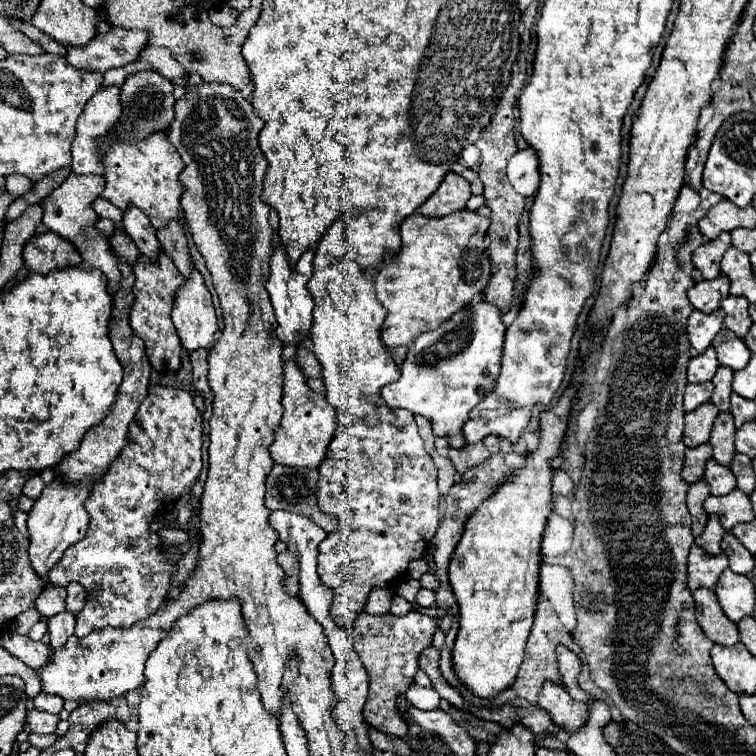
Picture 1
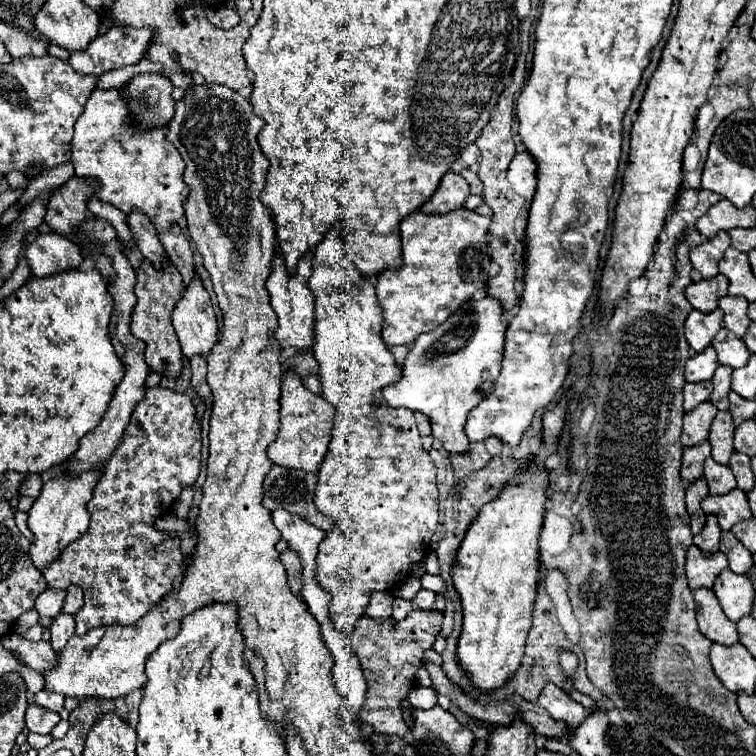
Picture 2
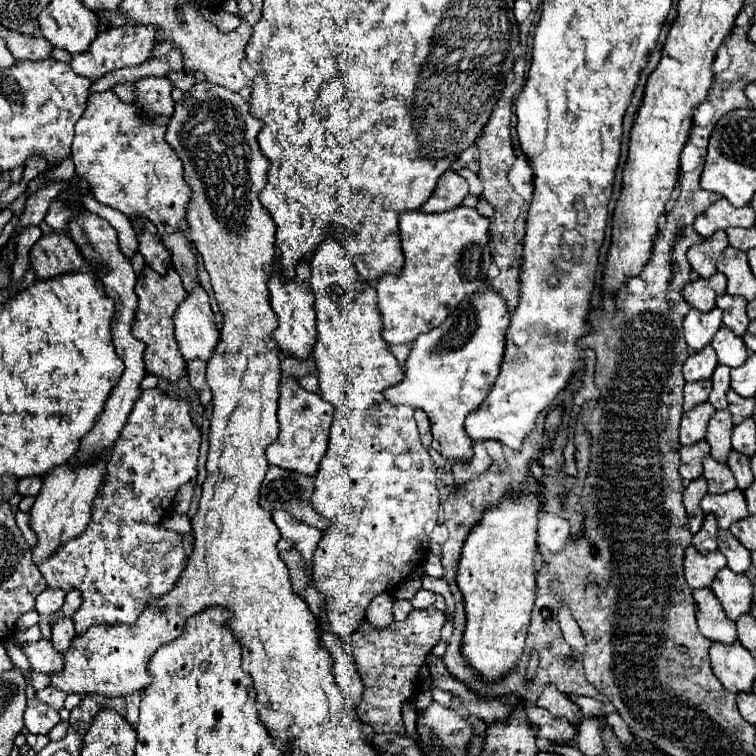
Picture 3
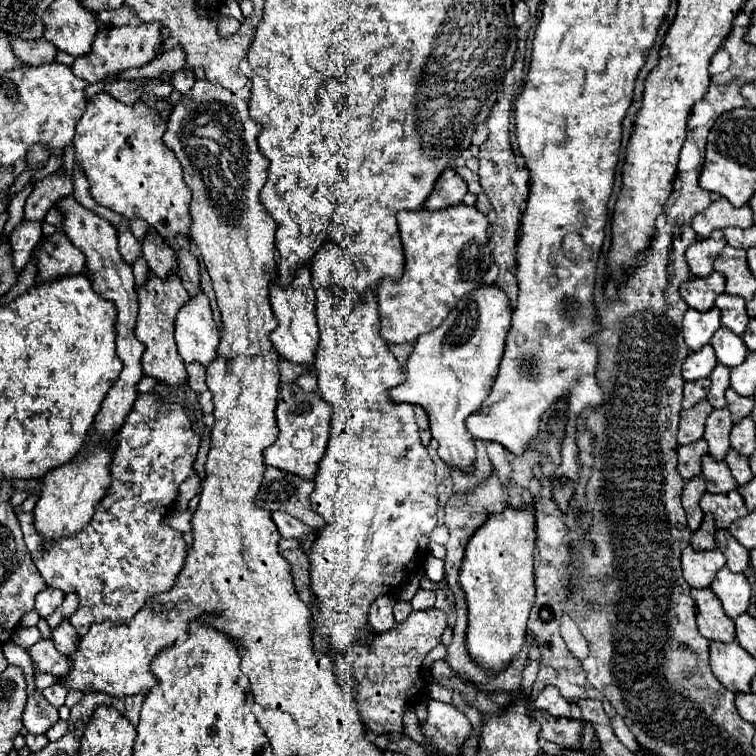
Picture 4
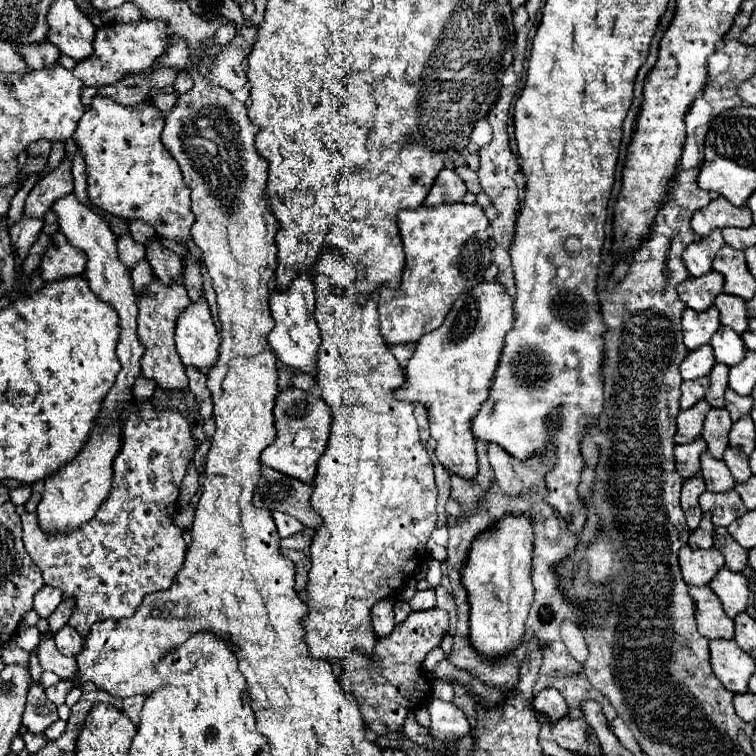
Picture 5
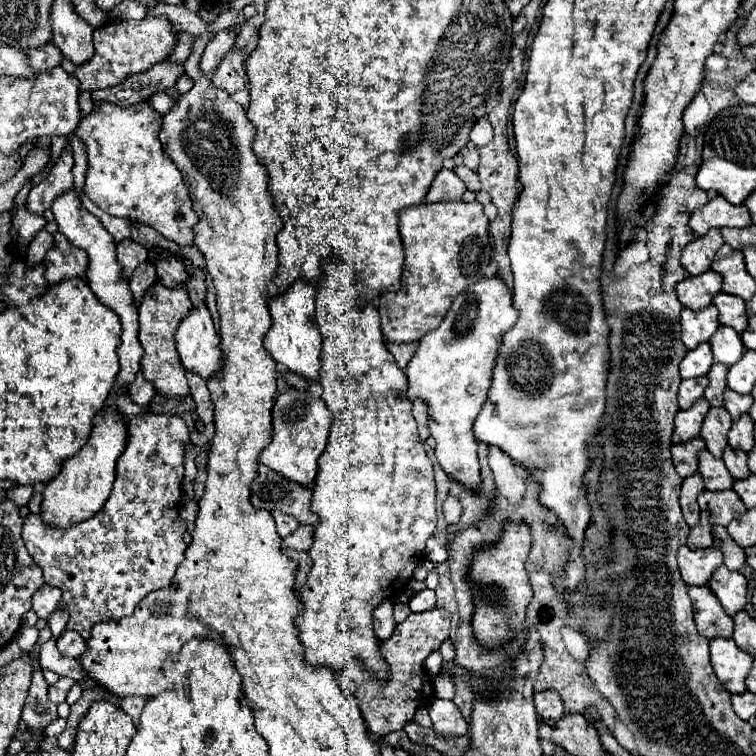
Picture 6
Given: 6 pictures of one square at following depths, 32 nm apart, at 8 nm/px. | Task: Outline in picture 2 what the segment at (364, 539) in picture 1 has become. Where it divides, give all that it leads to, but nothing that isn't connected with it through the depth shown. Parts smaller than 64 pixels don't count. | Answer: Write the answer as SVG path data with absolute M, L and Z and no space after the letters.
M336 224L316 246L308 286L316 298L312 356L320 366L318 378L322 384L322 398L336 410L332 440L318 468L314 492L314 506L334 520L334 528L326 532L318 546L316 580L320 588L332 596L328 610L334 628L350 636L356 622L362 618L372 592L398 586L408 578L410 566L424 562L424 556L430 552L430 540L438 526L438 488L436 466L430 454L422 448L414 412L396 412L382 398L382 388L398 382L402 368L396 366L392 352L382 340L382 308L378 308L374 286L370 284L370 278L364 278L346 258L340 232L342 226Z

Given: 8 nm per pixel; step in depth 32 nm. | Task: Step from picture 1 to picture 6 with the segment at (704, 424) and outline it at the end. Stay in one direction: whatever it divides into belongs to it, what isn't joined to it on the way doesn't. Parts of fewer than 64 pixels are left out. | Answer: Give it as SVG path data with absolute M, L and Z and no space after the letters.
M700 398L688 410L680 410L674 416L672 442L680 444L680 442L686 442L686 440L692 440L694 436L698 436L700 428L702 428L702 420L704 420L708 408L710 408L710 404L704 398Z

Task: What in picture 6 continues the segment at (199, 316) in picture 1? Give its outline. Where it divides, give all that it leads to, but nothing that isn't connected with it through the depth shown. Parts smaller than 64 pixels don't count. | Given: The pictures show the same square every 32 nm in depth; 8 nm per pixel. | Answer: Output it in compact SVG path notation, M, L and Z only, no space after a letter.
M192 308L182 320L176 332L176 348L186 370L212 380L224 366L224 354L220 350L220 336L212 324L208 308Z

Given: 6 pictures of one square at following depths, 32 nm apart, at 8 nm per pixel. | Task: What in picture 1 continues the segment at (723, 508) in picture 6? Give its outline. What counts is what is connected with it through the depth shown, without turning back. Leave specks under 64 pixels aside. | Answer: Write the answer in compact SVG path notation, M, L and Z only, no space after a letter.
M738 488L726 496L708 496L708 500L704 500L704 510L706 514L716 514L724 530L732 530L736 524L754 520L750 498Z

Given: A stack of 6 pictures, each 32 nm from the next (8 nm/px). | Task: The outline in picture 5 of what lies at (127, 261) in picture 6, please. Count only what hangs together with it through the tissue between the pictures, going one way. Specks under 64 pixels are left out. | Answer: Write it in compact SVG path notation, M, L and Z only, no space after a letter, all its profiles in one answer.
M126 234L118 238L118 256L120 256L120 262L128 266L128 270L132 270L140 260L146 258L146 248L142 244L136 244L132 236Z

